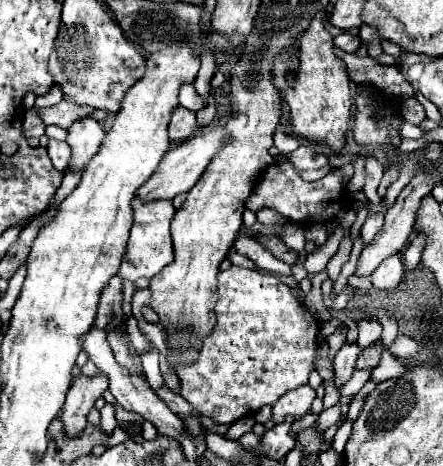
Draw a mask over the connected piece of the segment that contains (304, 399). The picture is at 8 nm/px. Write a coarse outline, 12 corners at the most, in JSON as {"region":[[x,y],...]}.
{"region":[[308,385],[286,391],[272,405],[272,419],[310,411],[316,391]]}

